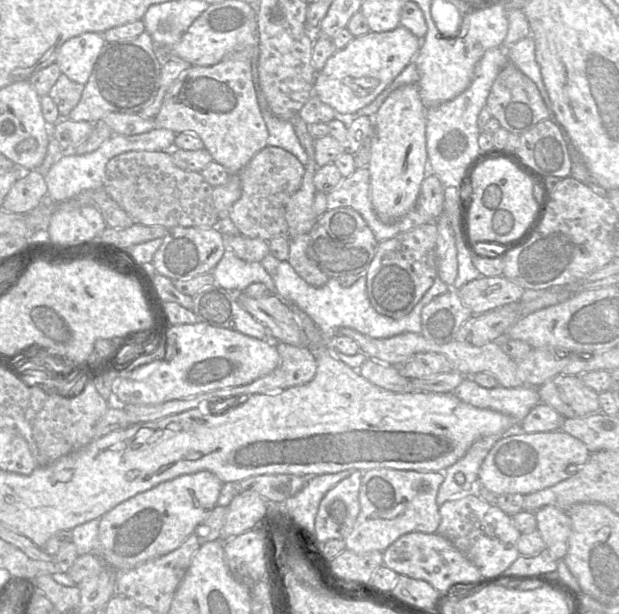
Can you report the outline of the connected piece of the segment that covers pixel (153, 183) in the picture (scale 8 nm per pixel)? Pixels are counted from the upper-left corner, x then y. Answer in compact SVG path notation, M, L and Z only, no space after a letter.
M129 151L111 158L105 167L103 190L134 221L146 226L163 226L167 229L182 227L217 227L219 220L213 201L213 187L200 172L185 171L177 167L169 152Z

